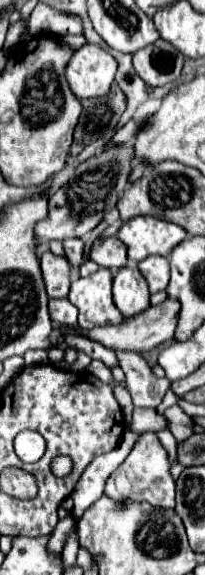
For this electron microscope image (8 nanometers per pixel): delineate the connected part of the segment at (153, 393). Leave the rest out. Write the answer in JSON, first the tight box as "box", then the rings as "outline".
{"box":[115,351,171,408],"outline":[[[116,351],[115,356],[125,372],[127,390],[133,398],[133,404],[143,408],[157,408],[171,382],[167,378],[157,378],[141,354]]]}

